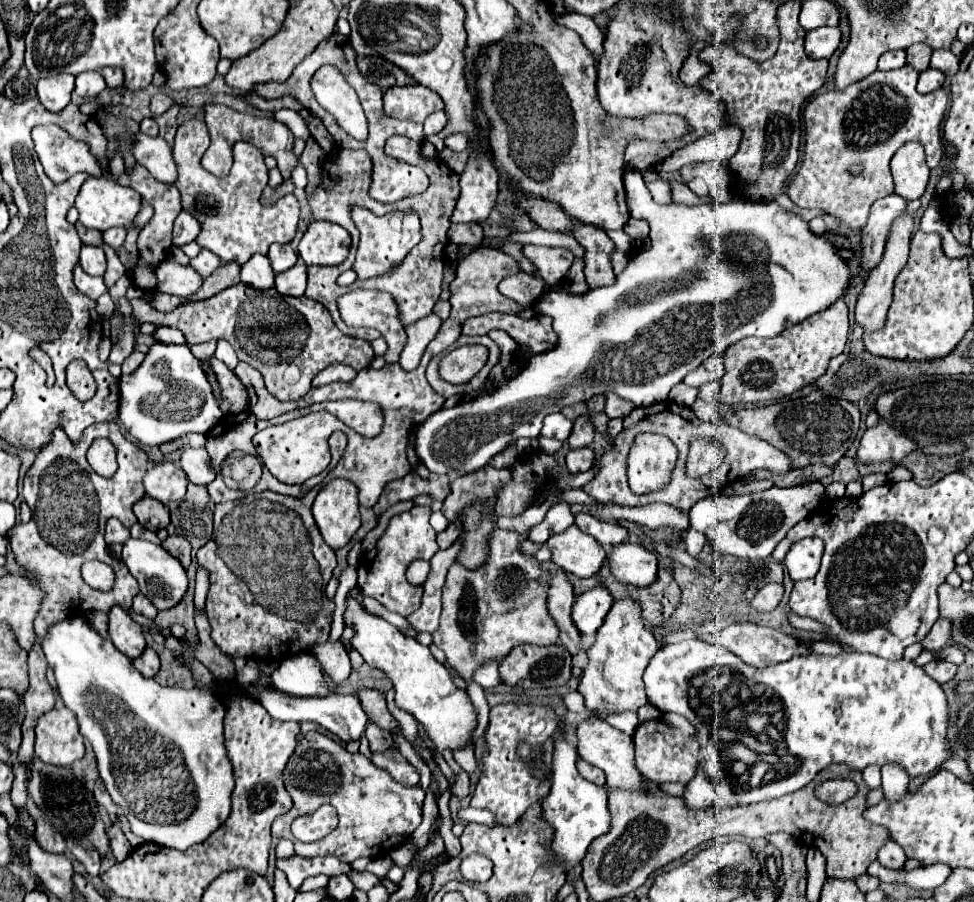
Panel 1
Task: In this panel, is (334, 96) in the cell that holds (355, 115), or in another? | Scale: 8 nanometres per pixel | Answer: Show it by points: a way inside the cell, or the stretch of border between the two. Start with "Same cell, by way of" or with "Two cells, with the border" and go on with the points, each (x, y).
Same cell, by way of (336, 96)

